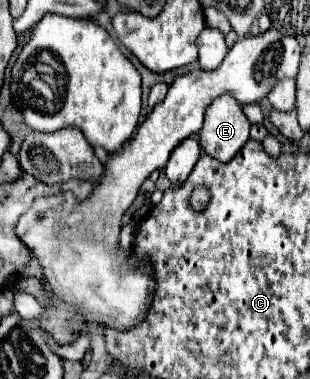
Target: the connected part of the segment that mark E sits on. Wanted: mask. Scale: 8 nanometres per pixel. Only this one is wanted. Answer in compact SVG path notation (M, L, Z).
M223 94L207 108L205 124L199 130L199 142L211 158L227 162L249 140L249 130L251 122L243 114L243 106L231 94Z

